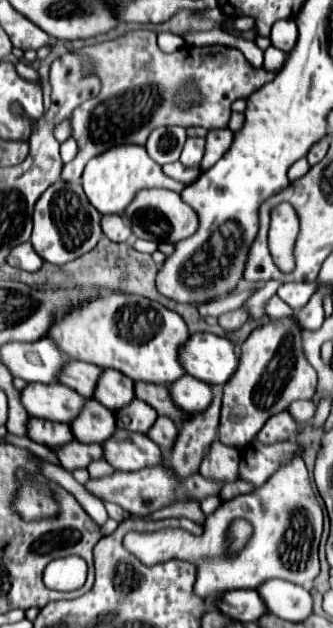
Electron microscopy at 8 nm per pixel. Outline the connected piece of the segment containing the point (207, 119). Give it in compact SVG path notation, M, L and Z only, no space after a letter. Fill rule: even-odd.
M147 29L127 31L113 41L83 47L79 53L93 59L93 71L101 79L101 93L79 105L71 115L73 137L79 145L79 151L73 161L63 165L63 181L79 181L87 161L115 145L143 145L149 133L161 125L195 125L205 129L227 127L231 117L231 103L237 99L247 99L265 83L273 81L277 73L263 67L255 69L239 49L225 45L183 45L175 53L167 55L157 47L155 33ZM187 83L197 87L201 101L187 109L175 107L175 95L179 93L179 87Z

